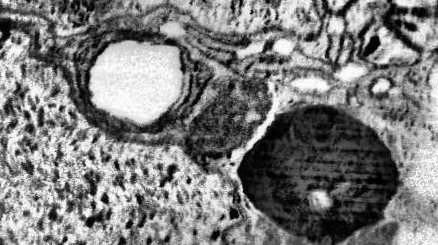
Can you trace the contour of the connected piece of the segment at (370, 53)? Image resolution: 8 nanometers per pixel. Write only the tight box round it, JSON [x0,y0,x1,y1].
[360,18,420,66]

